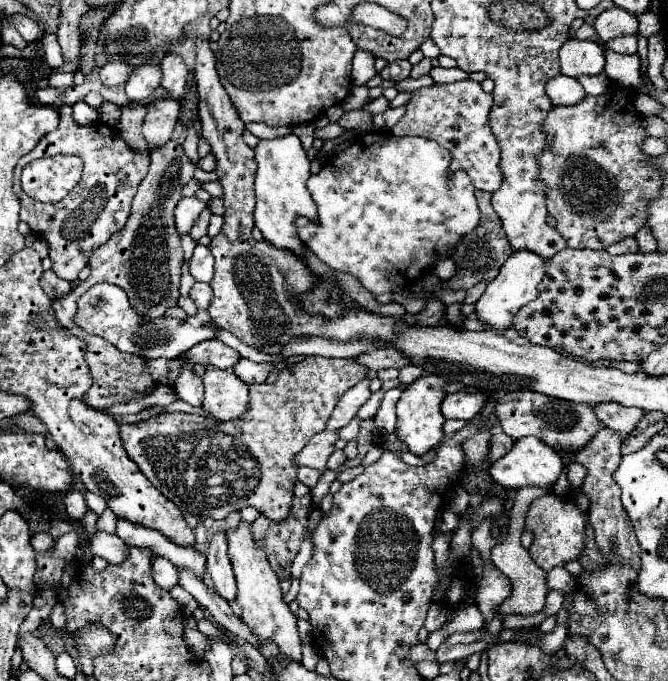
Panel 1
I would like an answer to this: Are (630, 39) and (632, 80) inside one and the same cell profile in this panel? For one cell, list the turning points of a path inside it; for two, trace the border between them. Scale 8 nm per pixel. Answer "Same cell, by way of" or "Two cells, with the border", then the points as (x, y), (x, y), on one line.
Two cells, with the border (604, 44), (611, 50), (620, 52), (621, 54), (637, 53)

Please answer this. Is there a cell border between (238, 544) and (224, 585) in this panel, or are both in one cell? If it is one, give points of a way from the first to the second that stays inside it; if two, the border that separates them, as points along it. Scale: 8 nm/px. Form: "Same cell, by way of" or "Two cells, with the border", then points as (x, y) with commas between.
Two cells, with the border (226, 532), (226, 541), (228, 542), (228, 557), (231, 561), (231, 566), (236, 578), (236, 585), (238, 588), (236, 600)

